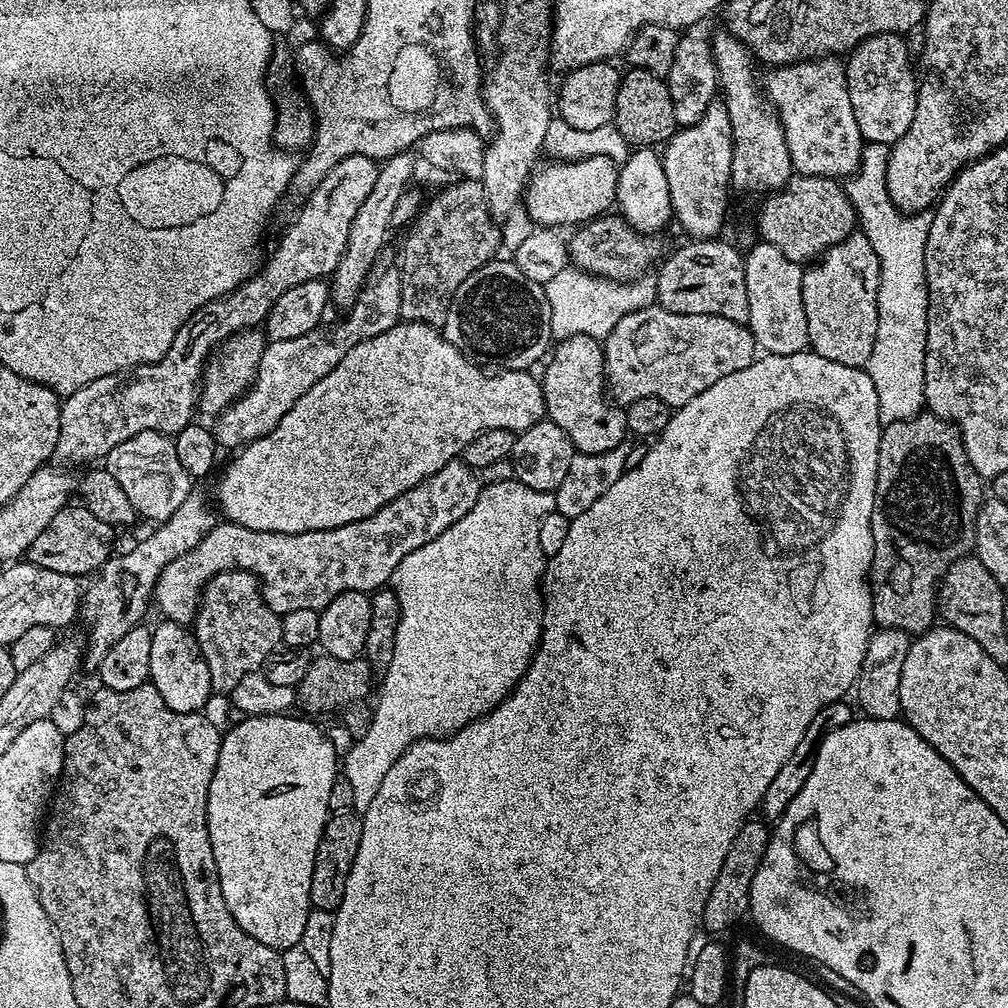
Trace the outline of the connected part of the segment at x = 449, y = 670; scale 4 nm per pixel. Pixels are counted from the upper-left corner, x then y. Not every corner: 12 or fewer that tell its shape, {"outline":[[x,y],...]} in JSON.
{"outline":[[484,484],[392,571],[370,730],[330,732],[354,809],[485,716],[544,617],[556,493]]}

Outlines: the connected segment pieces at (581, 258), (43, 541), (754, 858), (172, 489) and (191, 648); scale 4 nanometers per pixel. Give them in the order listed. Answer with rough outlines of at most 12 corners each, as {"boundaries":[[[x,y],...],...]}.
{"boundaries":[[[619,214],[579,225],[569,261],[629,281],[661,259],[657,237]],[[83,506],[58,510],[26,556],[91,577],[113,555],[113,525]],[[769,825],[738,830],[706,898],[703,931],[724,932],[749,915],[750,882]],[[146,432],[106,467],[141,517],[166,522],[194,491],[171,435]],[[173,620],[152,631],[149,681],[168,708],[203,711],[209,667]]]}

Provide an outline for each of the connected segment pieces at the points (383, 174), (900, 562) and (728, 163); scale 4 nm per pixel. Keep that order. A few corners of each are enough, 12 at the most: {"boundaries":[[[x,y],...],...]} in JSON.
{"boundaries":[[[418,160],[379,165],[354,216],[330,300],[352,309],[393,231],[394,206]],[[952,421],[883,425],[872,618],[927,632],[985,481]],[[723,103],[663,145],[675,223],[719,237],[732,183]]]}

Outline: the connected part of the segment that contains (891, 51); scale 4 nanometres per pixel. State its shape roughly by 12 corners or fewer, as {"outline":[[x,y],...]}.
{"outline":[[903,35],[847,53],[850,104],[867,143],[914,122],[918,76]]}

